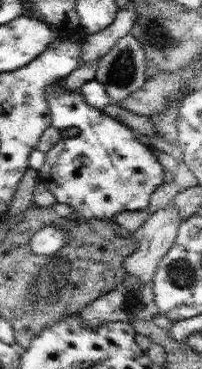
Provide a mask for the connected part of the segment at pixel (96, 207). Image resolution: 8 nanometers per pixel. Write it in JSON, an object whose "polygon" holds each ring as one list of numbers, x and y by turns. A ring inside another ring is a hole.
{"polygon":[[58,79,44,89,44,96,51,111,51,125,56,127,61,135,56,145,45,153,44,165,38,170,39,183,44,184,47,191,52,193,54,201,69,204,74,209,74,215,67,218,73,218,76,223,92,219,108,220,115,218,122,211,140,211,148,207,150,196,164,183,165,171,158,157,152,153,149,146,141,143,137,134,126,125,120,121,116,122,109,115,102,113,102,110,90,107,84,101,80,89,63,89,62,80]]}

